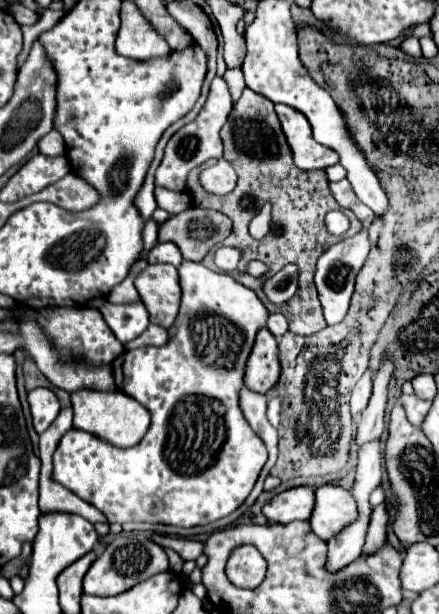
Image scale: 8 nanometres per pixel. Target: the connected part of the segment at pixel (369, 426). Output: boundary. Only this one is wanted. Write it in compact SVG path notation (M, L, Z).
M384 360L374 378L374 390L372 390L370 402L368 402L366 410L362 412L362 418L356 428L354 442L358 448L364 446L366 442L380 438L380 434L384 430L384 408L386 408L386 394L388 394L388 382L390 382L392 372L394 372L392 362Z

